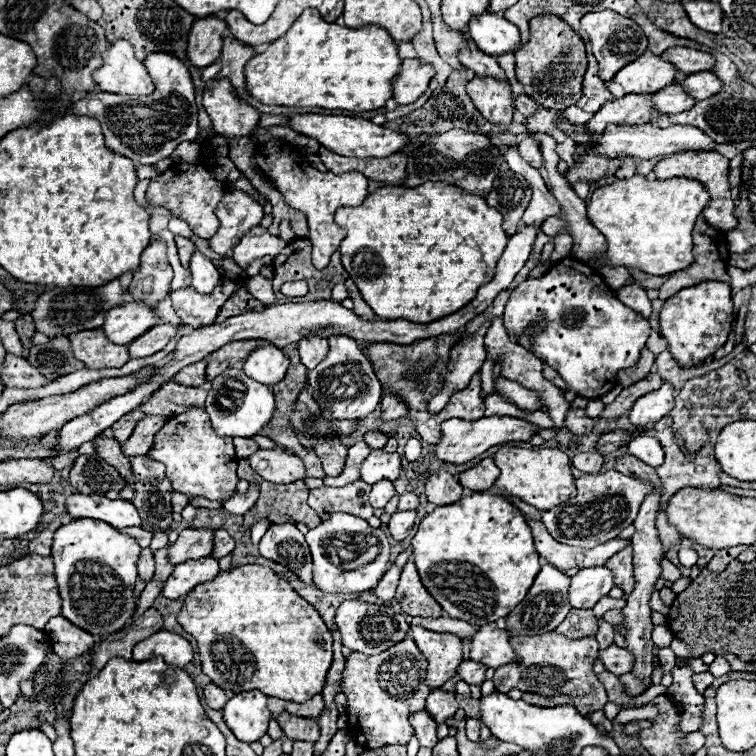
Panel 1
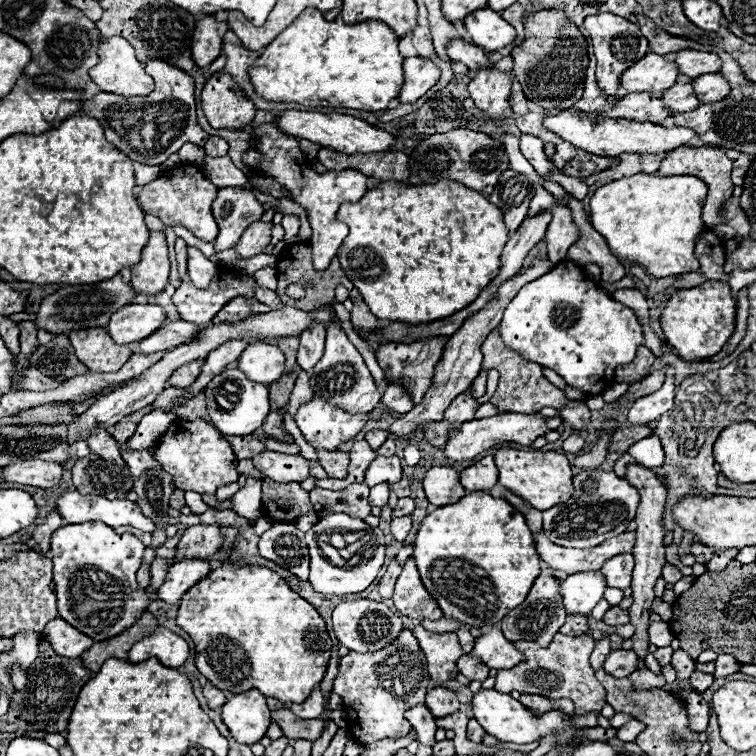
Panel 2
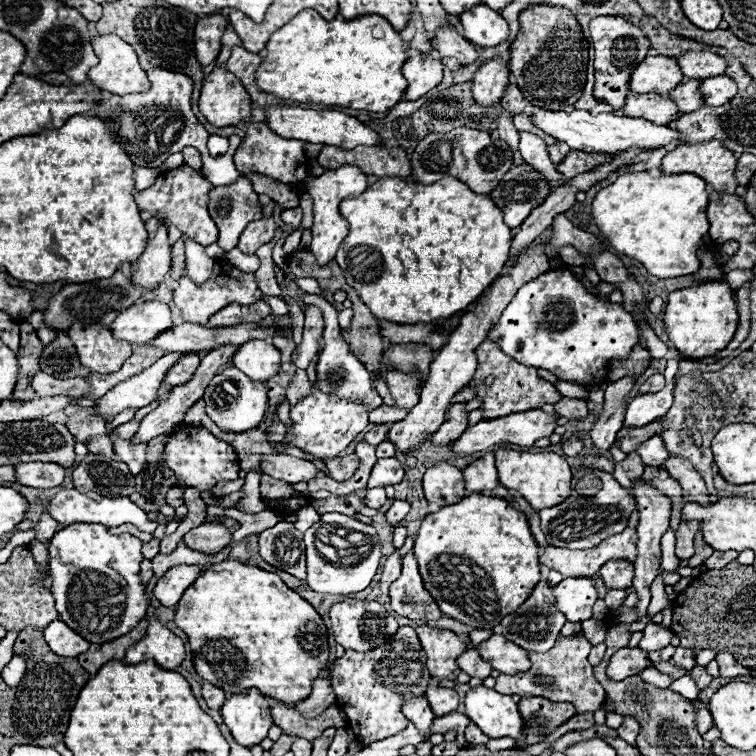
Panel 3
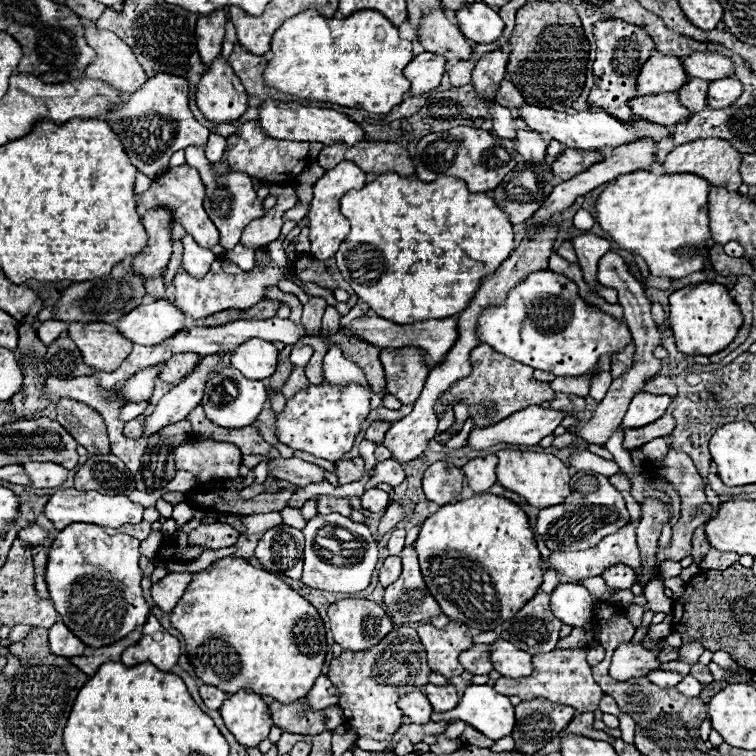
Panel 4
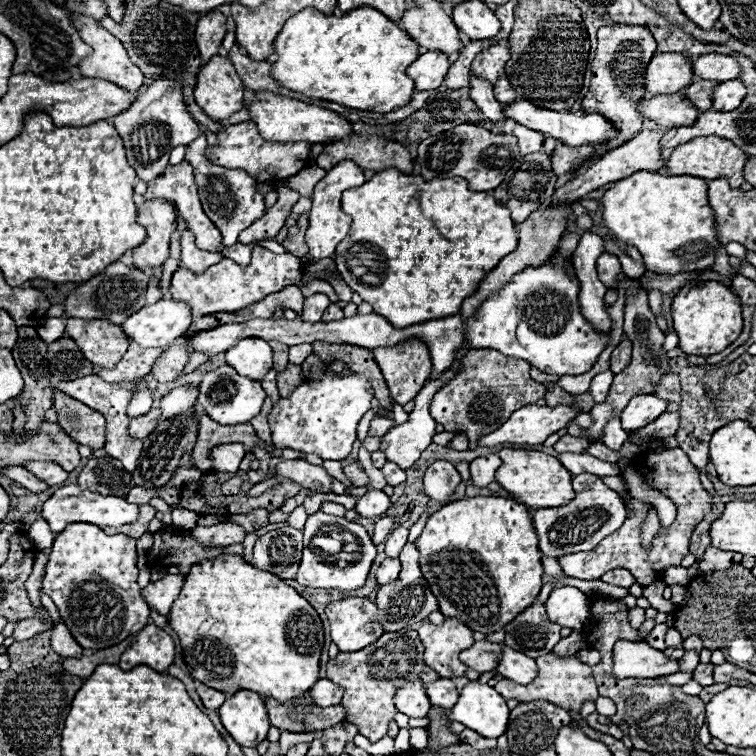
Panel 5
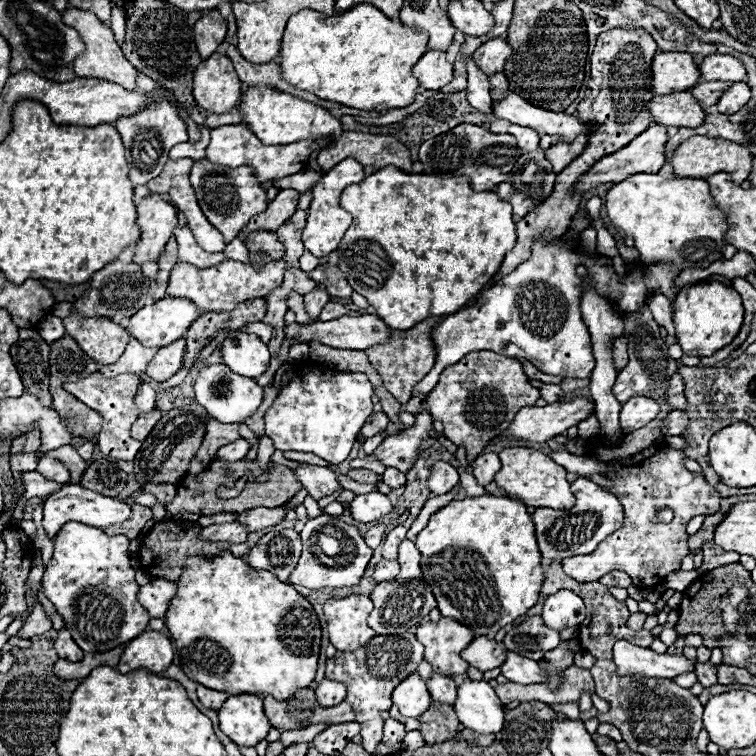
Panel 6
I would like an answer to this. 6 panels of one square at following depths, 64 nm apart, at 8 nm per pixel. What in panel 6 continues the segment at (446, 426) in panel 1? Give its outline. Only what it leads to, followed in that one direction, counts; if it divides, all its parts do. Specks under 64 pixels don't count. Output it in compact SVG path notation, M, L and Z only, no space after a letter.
M574 396L564 402L546 404L542 408L532 406L520 410L520 414L516 414L512 426L504 434L512 434L514 438L542 444L566 432L570 426L576 426L592 414L594 402L582 396Z

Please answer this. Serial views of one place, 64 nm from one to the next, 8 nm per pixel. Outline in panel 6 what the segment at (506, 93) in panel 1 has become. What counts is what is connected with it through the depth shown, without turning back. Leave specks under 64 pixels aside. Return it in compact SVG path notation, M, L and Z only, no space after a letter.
M492 38L492 40L484 42L482 46L478 46L476 52L472 54L472 58L476 60L478 68L490 76L490 74L502 70L504 62L510 54L512 54L512 50L504 38Z

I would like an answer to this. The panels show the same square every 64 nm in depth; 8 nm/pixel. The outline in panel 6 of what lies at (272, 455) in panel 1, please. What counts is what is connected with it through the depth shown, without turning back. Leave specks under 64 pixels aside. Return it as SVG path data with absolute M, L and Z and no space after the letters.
M302 464L298 470L294 470L294 474L302 482L302 486L310 492L310 496L316 500L332 496L336 490L340 490L338 476L330 468Z

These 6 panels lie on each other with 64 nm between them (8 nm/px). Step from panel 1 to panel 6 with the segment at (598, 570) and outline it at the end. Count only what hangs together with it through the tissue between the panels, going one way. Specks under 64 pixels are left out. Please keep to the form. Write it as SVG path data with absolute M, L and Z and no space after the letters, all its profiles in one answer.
M560 590L546 598L542 610L544 626L552 630L562 630L570 626L578 626L586 618L584 600L576 596L572 590Z

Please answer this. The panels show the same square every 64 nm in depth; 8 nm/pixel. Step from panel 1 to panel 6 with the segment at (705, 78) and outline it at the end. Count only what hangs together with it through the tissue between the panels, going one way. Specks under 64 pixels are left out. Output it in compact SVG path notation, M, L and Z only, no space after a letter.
M736 82L732 88L728 88L728 92L724 92L724 96L718 100L718 112L722 114L736 114L748 100L750 100L752 92L748 88L748 84L744 82Z

